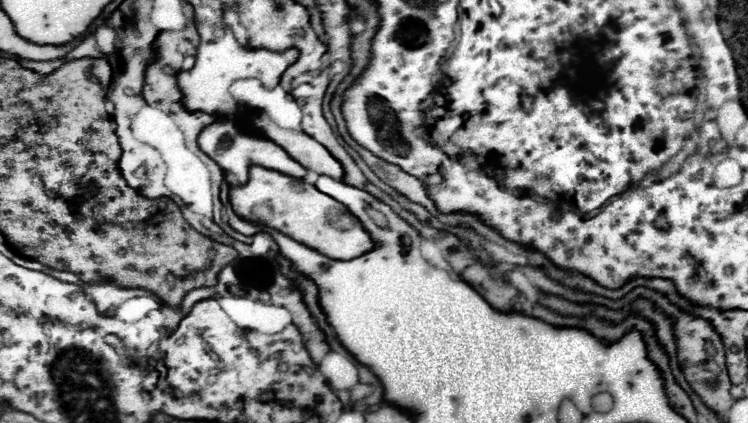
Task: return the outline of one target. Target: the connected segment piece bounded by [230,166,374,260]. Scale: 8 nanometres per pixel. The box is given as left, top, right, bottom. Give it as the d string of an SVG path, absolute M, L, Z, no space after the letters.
M252 166L248 184L230 188L230 202L232 202L234 212L240 218L276 228L284 232L286 236L306 244L308 248L322 252L328 258L352 260L374 250L374 240L362 224L356 224L350 230L338 230L330 226L330 222L326 220L326 214L332 206L342 206L340 202L326 196L324 192L320 192L316 186L308 184L306 180L298 180L286 174L280 174L276 170Z

